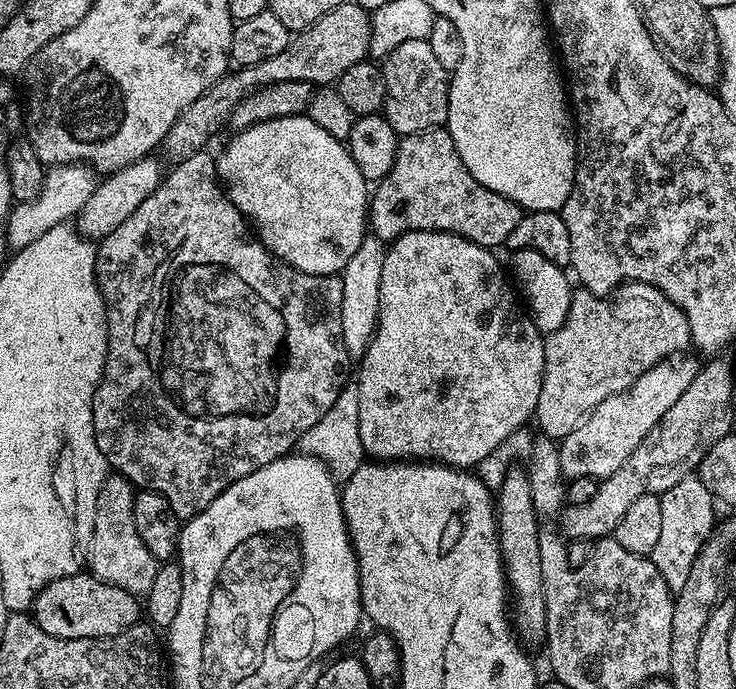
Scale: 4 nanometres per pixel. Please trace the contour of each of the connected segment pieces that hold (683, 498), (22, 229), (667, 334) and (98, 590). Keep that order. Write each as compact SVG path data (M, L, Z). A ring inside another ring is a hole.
M693 474L672 486L670 490L661 493L660 501L662 502L661 537L649 559L657 566L658 572L666 579L666 584L675 594L686 586L697 554L712 535L712 529L716 525L716 517L714 518L716 500L706 490L699 475Z
M53 164L45 171L42 194L33 200L21 200L13 203L12 213L8 215L8 246L19 250L30 246L30 242L38 242L46 230L54 230L54 226L71 221L86 206L90 194L94 194L98 176L87 164Z
M626 283L607 298L592 292L576 290L572 293L566 322L558 326L544 342L544 377L542 394L538 394L538 406L534 417L540 423L539 431L554 441L563 440L566 434L574 434L578 426L606 398L626 390L639 376L646 374L661 360L675 357L692 343L686 314L662 290L649 284Z
M81 570L72 576L50 582L36 593L30 615L38 626L42 626L42 630L54 634L54 638L101 640L141 623L142 604L136 600L139 599L133 593L107 584L105 580L97 580Z

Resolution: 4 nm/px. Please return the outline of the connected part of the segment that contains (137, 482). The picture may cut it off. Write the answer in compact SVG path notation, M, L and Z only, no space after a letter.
M205 150L191 158L173 163L172 173L110 234L96 249L96 281L104 296L104 314L108 325L108 356L104 360L104 377L92 399L94 438L106 458L109 469L125 476L140 490L157 492L170 502L170 510L181 520L192 519L222 490L246 478L254 470L289 455L299 445L302 434L318 422L338 402L338 394L349 383L350 357L342 342L342 282L339 275L311 276L292 268L265 248L243 214L230 202L220 177L216 174L216 156Z

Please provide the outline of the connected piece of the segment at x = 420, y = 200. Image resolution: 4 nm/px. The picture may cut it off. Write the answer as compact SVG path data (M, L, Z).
M443 127L403 137L396 151L394 166L390 166L390 174L379 180L370 196L370 228L379 240L385 242L397 240L407 232L452 232L478 246L496 250L499 244L507 245L510 230L518 226L521 215L522 210L513 200L494 194L494 190L486 190L486 186L466 170L454 146L454 138L450 138Z

